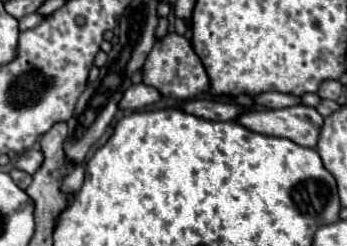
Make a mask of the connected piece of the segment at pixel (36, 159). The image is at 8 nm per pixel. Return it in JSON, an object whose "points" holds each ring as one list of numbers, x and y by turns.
{"points":[[34,148,22,152,22,154,18,156,16,166,18,166,20,170,28,172,28,174,34,174,34,172,42,166,42,152,40,152,40,150,34,150]]}

